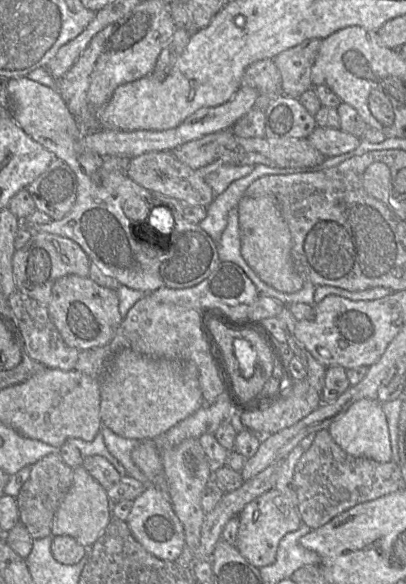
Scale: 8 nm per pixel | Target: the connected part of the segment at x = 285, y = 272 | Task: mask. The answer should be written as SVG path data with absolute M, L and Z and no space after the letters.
M243 196L237 205L241 238L241 255L259 278L272 288L295 293L304 281L294 267L291 256L292 239L278 204L273 196Z

